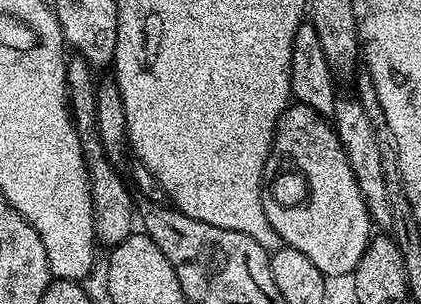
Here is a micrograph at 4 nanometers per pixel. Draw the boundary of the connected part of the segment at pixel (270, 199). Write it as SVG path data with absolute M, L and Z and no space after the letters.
M297 101L291 102L289 108L282 114L276 129L274 130L274 144L270 150L270 156L266 162L266 173L264 176L264 202L266 205L266 216L268 221L274 224L276 230L282 232L282 241L285 246L298 247L300 253L304 253L316 265L316 269L320 269L322 274L327 277L333 275L342 275L353 272L354 264L360 261L363 247L370 244L372 238L372 222L368 209L363 206L360 193L360 187L355 183L352 169L347 166L346 154L340 149L338 137L332 133L332 123L329 118L322 116L320 113L311 111L305 103Z

